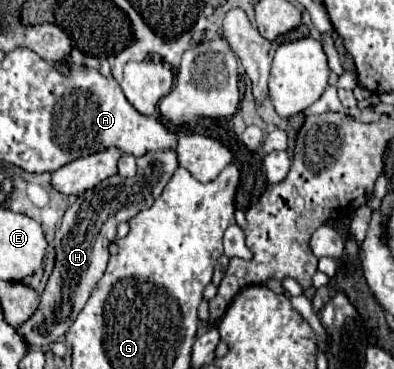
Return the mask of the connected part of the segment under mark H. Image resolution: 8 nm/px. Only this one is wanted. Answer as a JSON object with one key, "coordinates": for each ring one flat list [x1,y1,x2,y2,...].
{"coordinates":[[176,151,146,153,144,157,138,159,138,173,132,179,120,179,118,175,112,175,104,179,98,187,78,195,76,203,66,209,64,219,54,237,56,249,54,271,48,277,48,283,40,295,40,305,36,313,18,329,28,341,28,345,48,347,70,329,72,321,88,301,92,289,96,287,98,279,102,277,108,265,110,259,108,247,116,237,116,225,120,221,132,219,142,209,148,209,154,203,154,199,162,193,164,185,168,183,176,167,178,167]]}

